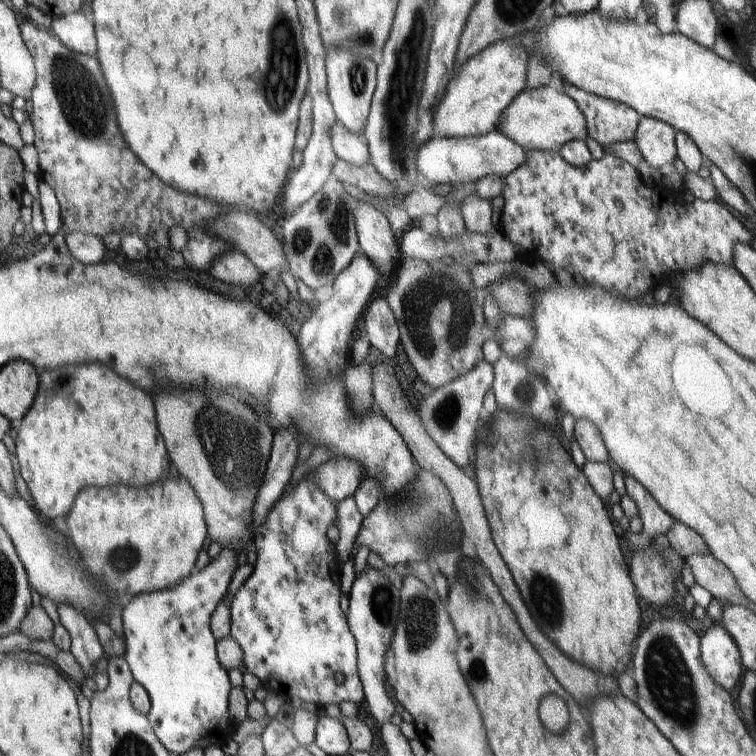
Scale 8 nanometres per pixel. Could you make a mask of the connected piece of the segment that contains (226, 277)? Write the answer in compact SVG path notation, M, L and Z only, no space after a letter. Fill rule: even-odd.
M228 250L210 266L210 274L226 284L254 286L260 280L260 270L241 252Z

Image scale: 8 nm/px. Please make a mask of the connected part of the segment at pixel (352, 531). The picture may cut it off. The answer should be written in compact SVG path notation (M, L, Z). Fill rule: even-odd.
M353 497L344 498L337 502L335 508L335 524L338 526L340 538L334 547L336 552L345 559L353 550L353 543L360 528L362 528L364 516L360 514Z

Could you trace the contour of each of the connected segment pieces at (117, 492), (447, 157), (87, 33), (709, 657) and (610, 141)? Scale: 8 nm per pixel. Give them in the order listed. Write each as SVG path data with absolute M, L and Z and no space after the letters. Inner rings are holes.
M170 475L168 479L158 482L158 484L152 484L152 486L146 486L146 488L132 488L132 486L122 486L122 484L100 488L81 488L75 497L75 502L70 508L70 512L68 512L66 516L68 517L68 528L70 528L68 538L73 543L75 547L74 550L78 552L80 560L86 570L88 570L95 579L98 578L99 584L106 587L108 592L120 596L124 601L143 593L152 593L173 588L182 582L182 580L185 580L192 572L196 571L196 561L204 546L204 540L206 540L208 536L202 502L199 500L197 493L192 490L192 486L188 484L188 480L184 480L182 477L179 480L174 480Z
M498 130L478 137L430 138L417 148L415 164L431 185L475 183L486 176L506 177L525 162L523 148Z
M80 11L53 17L50 31L72 52L86 56L96 54L94 26Z
M714 625L706 630L700 642L706 670L716 684L730 692L736 684L740 684L742 676L743 662L736 643L722 626Z
M557 77L554 83L574 100L586 118L588 136L597 140L602 147L634 141L642 118L636 110L606 98L593 96Z

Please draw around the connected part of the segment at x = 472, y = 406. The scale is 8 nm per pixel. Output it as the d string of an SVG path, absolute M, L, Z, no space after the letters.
M483 361L460 379L434 390L420 402L420 406L417 402L416 410L426 433L447 458L468 472L472 471L477 430L485 417L483 399L493 386L493 379L492 365Z

